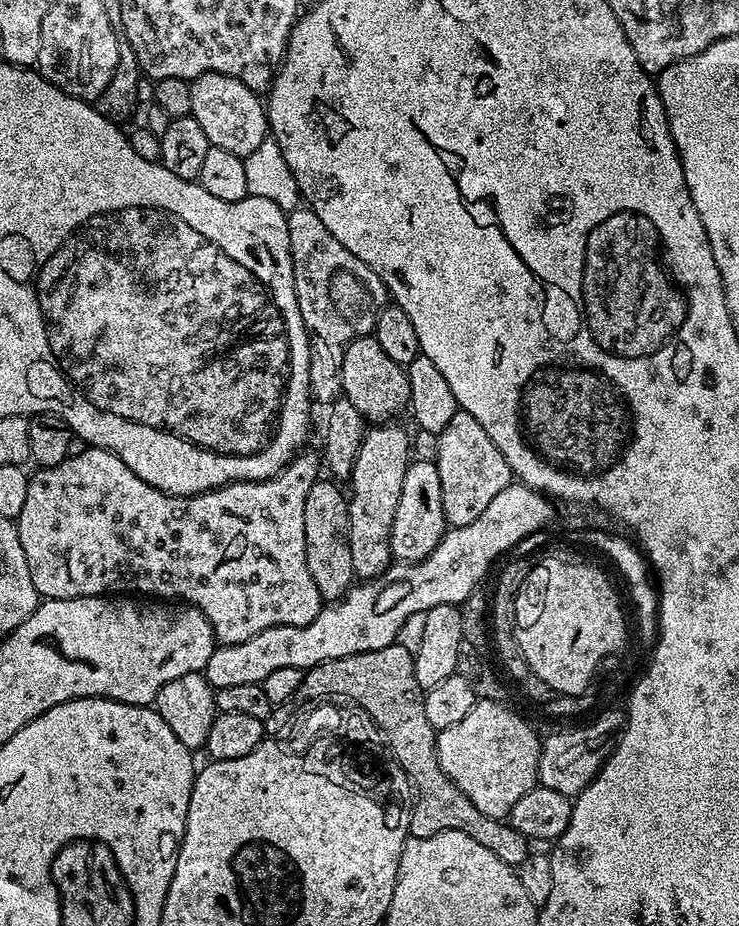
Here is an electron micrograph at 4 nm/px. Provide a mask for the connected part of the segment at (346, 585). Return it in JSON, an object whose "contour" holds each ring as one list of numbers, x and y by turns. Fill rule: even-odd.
{"contour":[[317,478,306,494,304,507,304,541,306,542,306,566,321,601,335,602,353,587,350,562,350,538,348,537,348,496,340,493,335,479]]}

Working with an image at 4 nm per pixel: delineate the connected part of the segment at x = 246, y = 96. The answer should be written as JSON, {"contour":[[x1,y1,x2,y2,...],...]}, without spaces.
{"contour":[[203,72,189,83,188,101,190,115,196,119,198,126,202,126,202,134,206,134,213,148,230,150,230,154,243,158,269,139,265,101,250,86,238,82,238,78,217,72]]}

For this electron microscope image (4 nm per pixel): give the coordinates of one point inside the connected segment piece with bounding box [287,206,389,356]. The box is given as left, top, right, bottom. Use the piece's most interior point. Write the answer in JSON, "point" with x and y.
{"point":[338,296]}

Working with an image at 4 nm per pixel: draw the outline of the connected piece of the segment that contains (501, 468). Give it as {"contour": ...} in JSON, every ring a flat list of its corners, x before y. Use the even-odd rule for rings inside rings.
{"contour":[[458,410,437,435,434,463,438,470,440,497,444,503,444,519,452,526,474,522,474,518,486,510,490,498,514,480,506,458,502,458,502,450,490,442,490,434,478,426,474,414,463,410]]}

